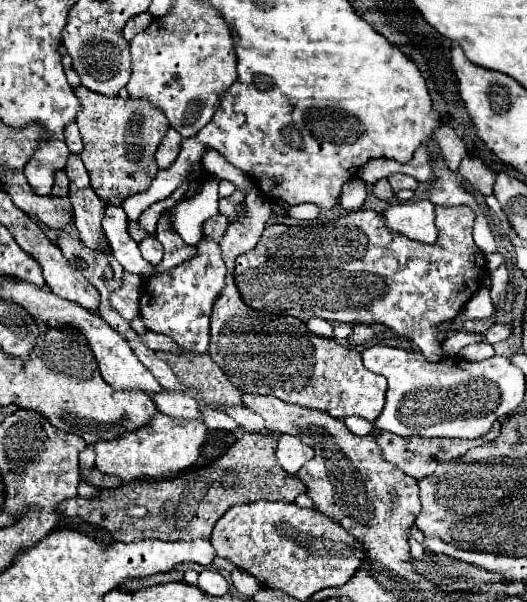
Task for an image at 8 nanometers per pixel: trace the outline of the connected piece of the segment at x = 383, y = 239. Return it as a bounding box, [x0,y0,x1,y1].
[234,206,488,362]

